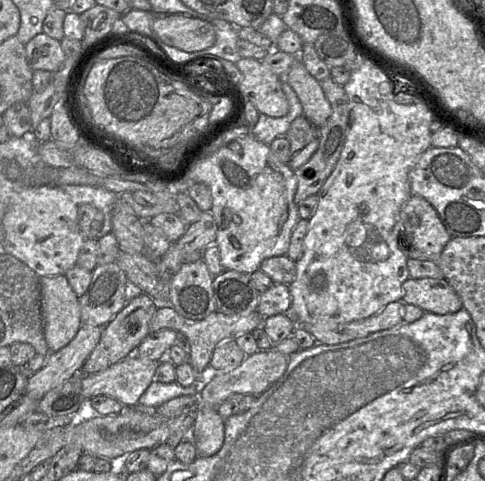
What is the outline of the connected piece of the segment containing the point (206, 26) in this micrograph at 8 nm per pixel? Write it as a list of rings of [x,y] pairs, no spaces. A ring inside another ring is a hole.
[[[154,17],[152,30],[166,45],[184,52],[198,52],[216,42],[212,24],[192,17]]]

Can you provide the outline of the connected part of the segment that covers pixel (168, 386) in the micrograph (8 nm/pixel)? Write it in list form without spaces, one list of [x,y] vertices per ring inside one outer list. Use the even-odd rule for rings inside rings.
[[[154,380],[147,388],[147,390],[141,395],[139,399],[139,404],[137,404],[136,407],[131,407],[131,408],[136,408],[138,410],[142,410],[145,412],[153,412],[156,407],[162,405],[163,403],[176,397],[193,395],[199,392],[199,389],[200,389],[200,382],[198,382],[193,386],[183,387],[177,381],[171,383],[161,383]]]

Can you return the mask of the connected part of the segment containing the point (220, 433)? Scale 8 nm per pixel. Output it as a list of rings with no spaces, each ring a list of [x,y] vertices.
[[[204,406],[198,410],[192,437],[198,456],[213,456],[221,449],[225,438],[225,423],[218,410]]]

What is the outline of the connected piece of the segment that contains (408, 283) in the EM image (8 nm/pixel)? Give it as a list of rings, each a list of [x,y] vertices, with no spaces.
[[[408,278],[402,285],[401,302],[437,315],[453,314],[462,309],[462,302],[444,278]]]

